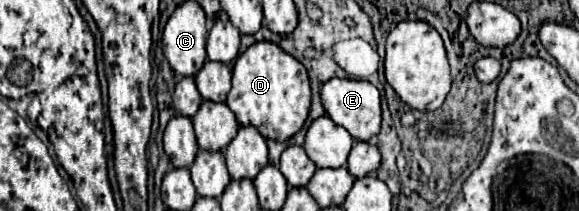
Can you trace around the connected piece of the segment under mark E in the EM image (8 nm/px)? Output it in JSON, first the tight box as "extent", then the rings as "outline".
{"extent":[322,78,382,140],"outline":[[[332,78],[328,80],[322,90],[322,102],[326,108],[326,114],[338,124],[344,126],[352,138],[356,140],[370,140],[380,132],[382,112],[380,112],[380,92],[374,84],[366,80],[350,80],[350,78]]]}

